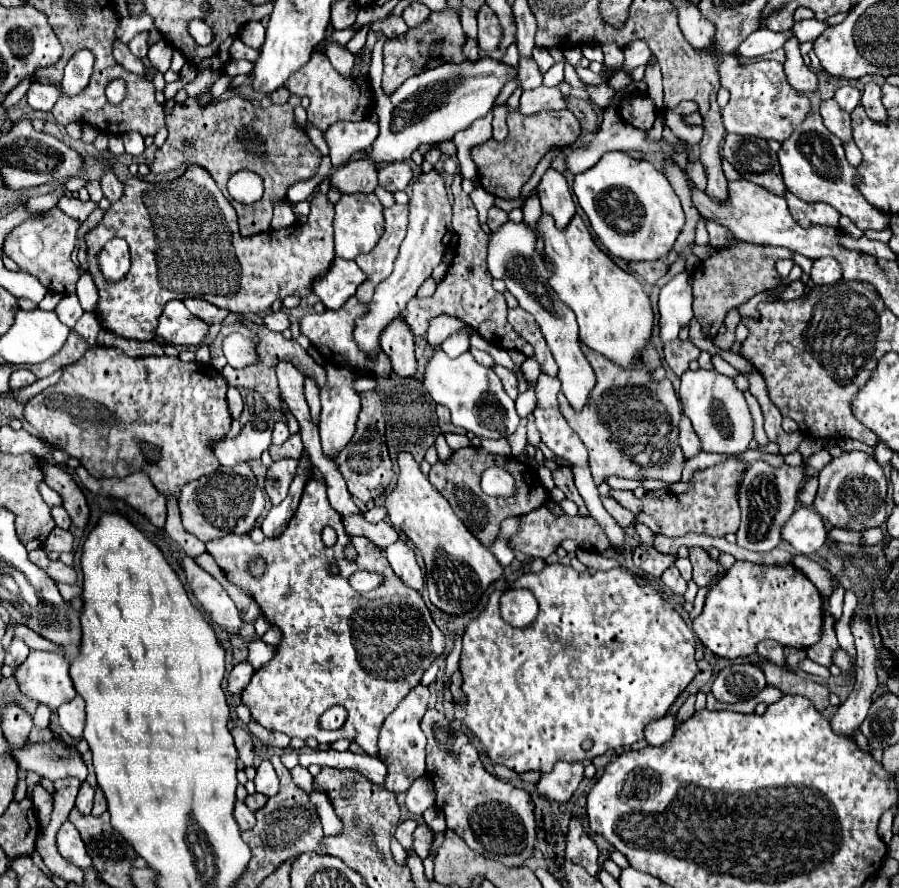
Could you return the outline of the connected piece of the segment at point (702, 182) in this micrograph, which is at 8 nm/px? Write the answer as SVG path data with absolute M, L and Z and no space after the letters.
M700 161L690 162L687 164L687 173L692 179L695 187L701 191L704 191L707 184L706 174L703 165Z

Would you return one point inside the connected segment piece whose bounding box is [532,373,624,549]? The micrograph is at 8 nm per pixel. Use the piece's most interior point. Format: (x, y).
(555, 432)

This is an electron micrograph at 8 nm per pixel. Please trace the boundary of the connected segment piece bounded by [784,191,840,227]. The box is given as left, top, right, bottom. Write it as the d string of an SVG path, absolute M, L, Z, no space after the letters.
M786 191L784 199L788 203L788 209L790 209L792 217L798 221L798 225L802 225L802 227L810 227L810 225L832 225L832 227L838 227L840 213L836 213L836 209L832 209L832 205L802 201L792 191Z

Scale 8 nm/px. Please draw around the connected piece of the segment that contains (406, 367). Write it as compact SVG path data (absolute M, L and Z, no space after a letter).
M398 315L384 333L380 335L380 347L392 361L392 369L398 375L412 377L416 371L416 357L414 357L414 335L410 325L406 325L404 317Z

